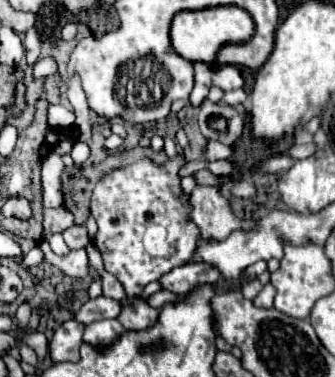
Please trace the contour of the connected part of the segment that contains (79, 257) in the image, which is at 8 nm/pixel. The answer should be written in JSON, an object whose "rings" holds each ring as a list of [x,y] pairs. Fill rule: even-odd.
{"rings":[[[43,240],[39,246],[41,246],[41,250],[45,252],[45,260],[47,260],[49,264],[57,266],[63,274],[67,274],[67,276],[71,276],[71,278],[85,278],[85,276],[87,276],[87,272],[89,272],[89,260],[87,260],[85,248],[81,248],[81,250],[71,250],[65,258],[59,258],[59,256],[55,256],[55,254],[51,252],[51,248],[49,248],[49,244],[47,244],[45,240]]]}

